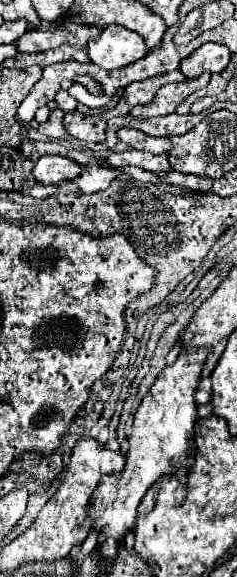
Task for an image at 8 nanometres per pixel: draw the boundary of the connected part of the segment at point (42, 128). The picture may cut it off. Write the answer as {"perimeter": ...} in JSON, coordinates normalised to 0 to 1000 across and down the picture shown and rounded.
{"perimeter":[[[245,187],[219,191],[211,194],[211,205],[186,215],[160,218],[160,229],[169,232],[194,232],[211,239],[253,239],[253,243],[287,239],[287,232],[278,232],[278,225],[262,218],[262,191],[245,191]]]}

